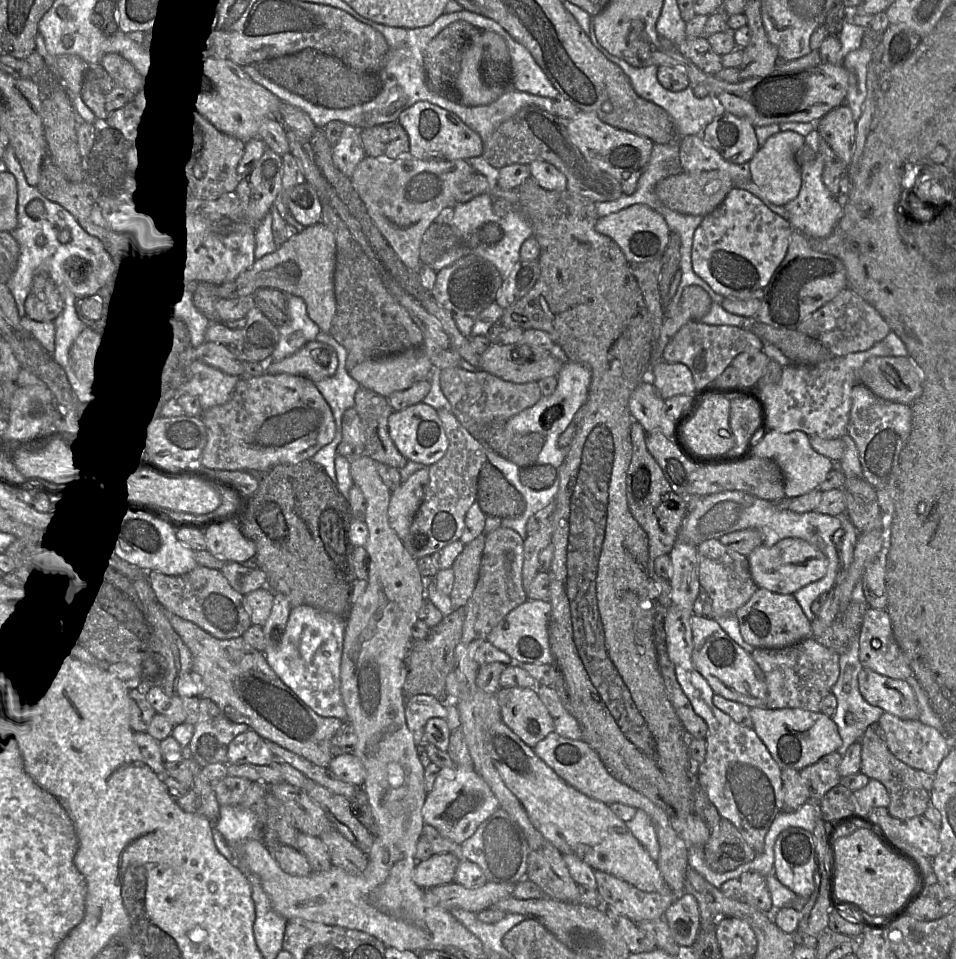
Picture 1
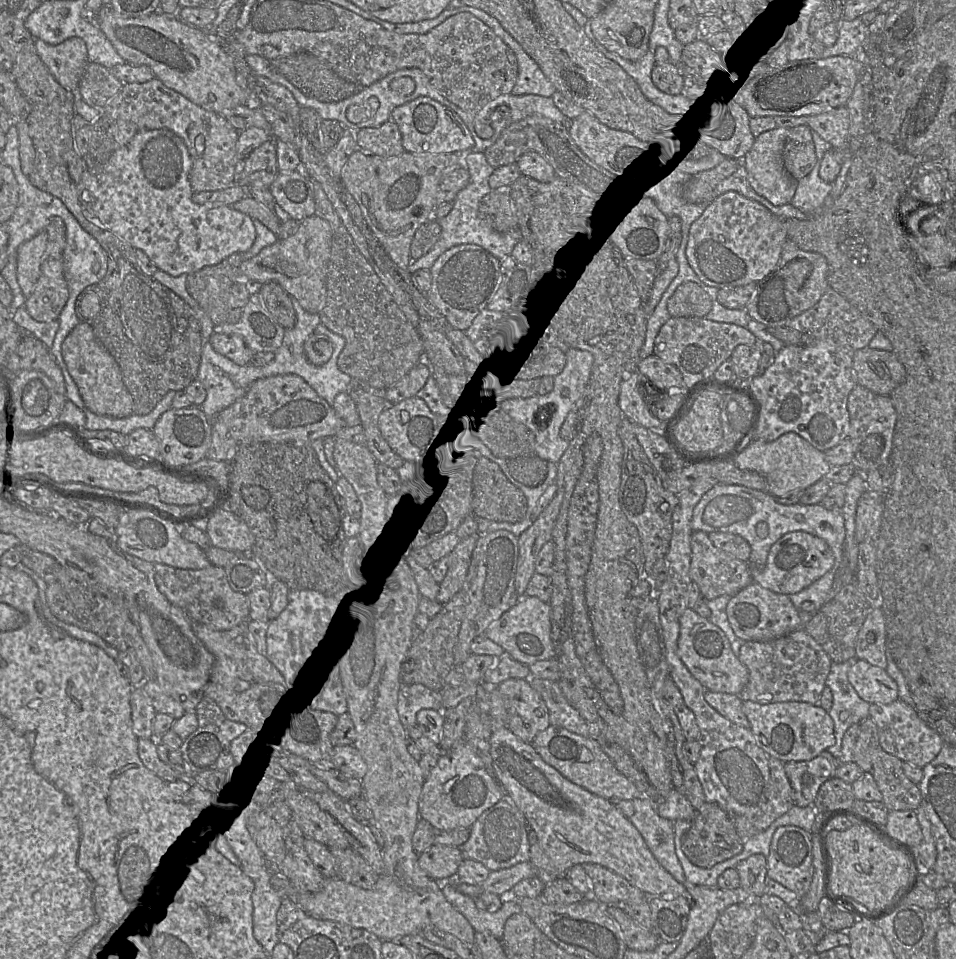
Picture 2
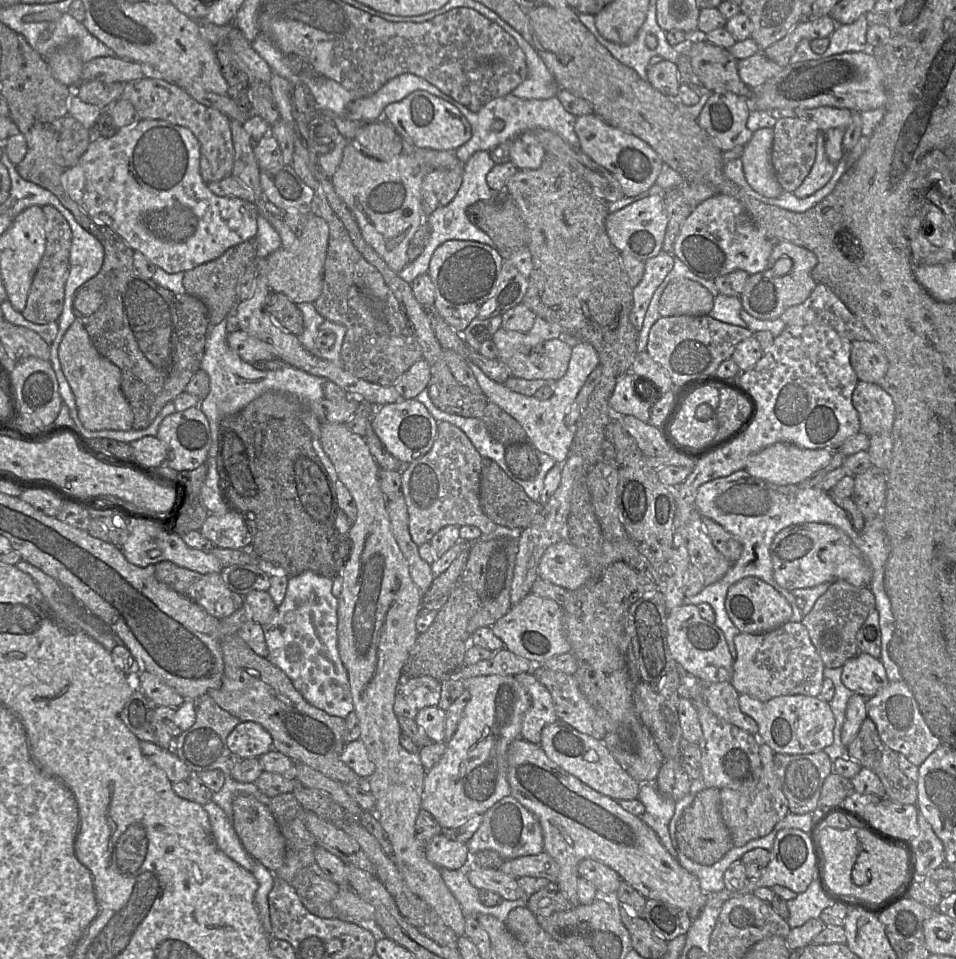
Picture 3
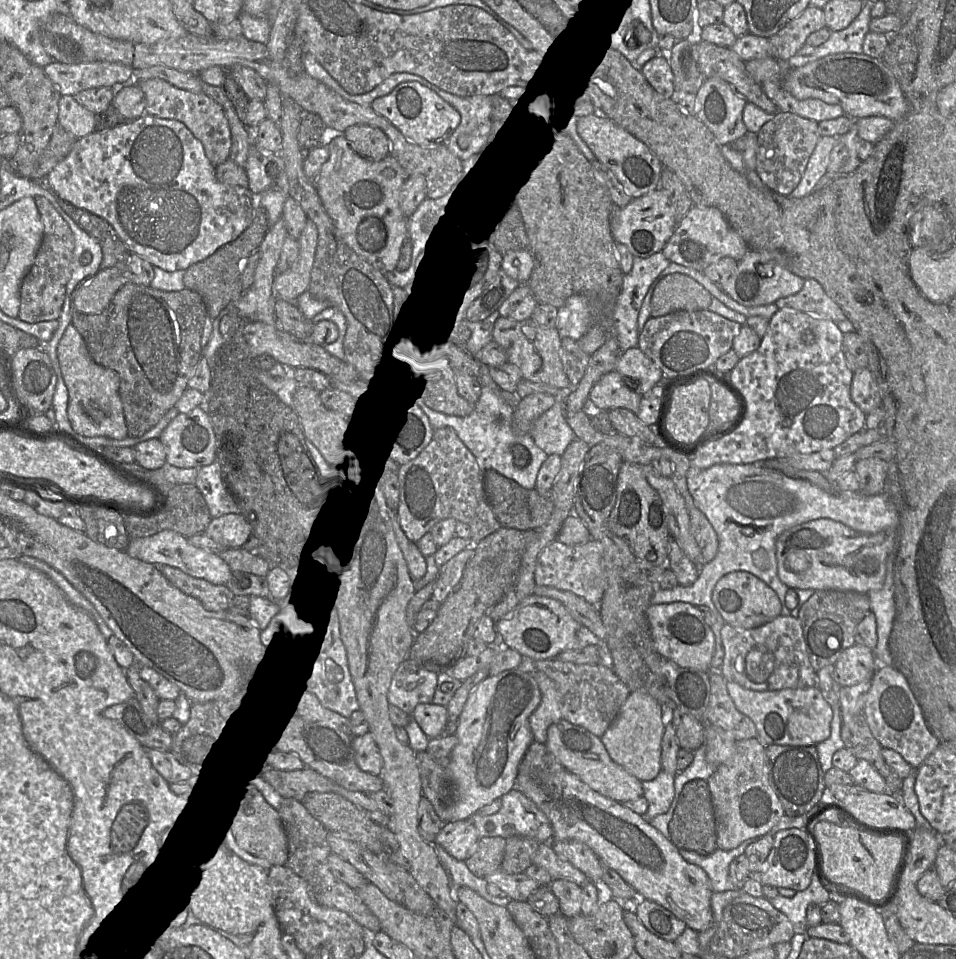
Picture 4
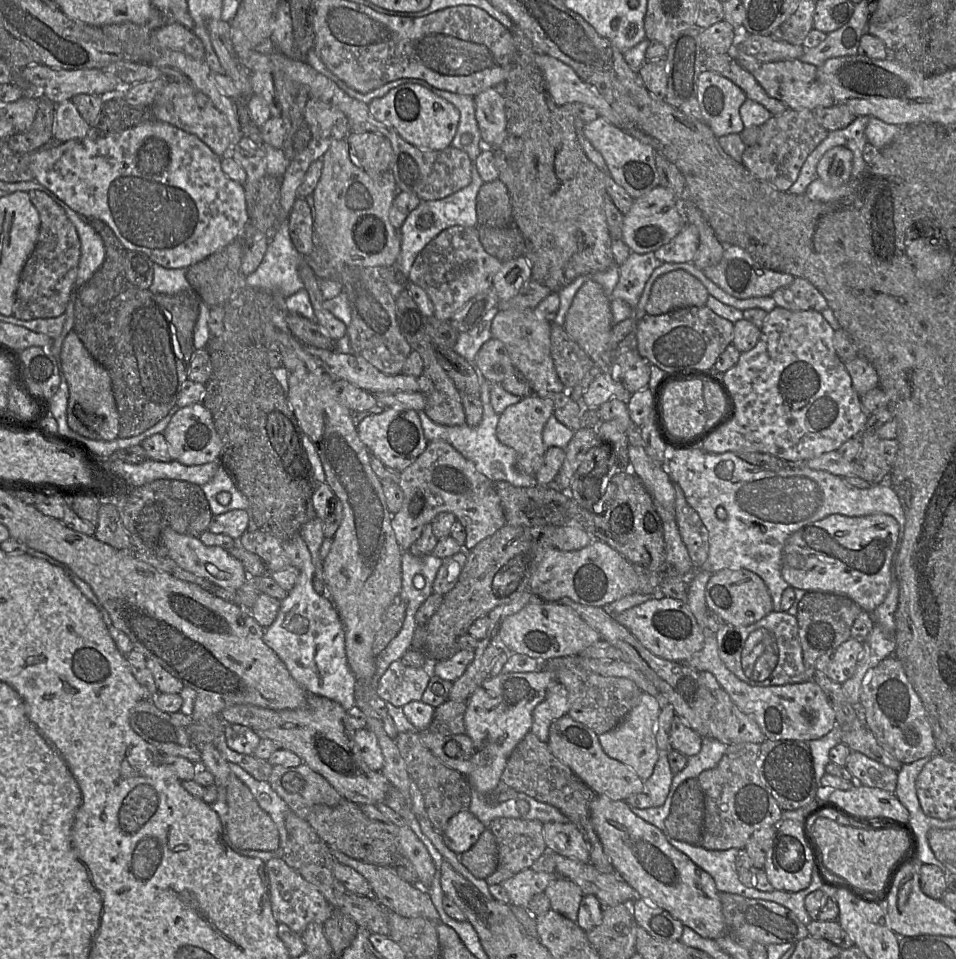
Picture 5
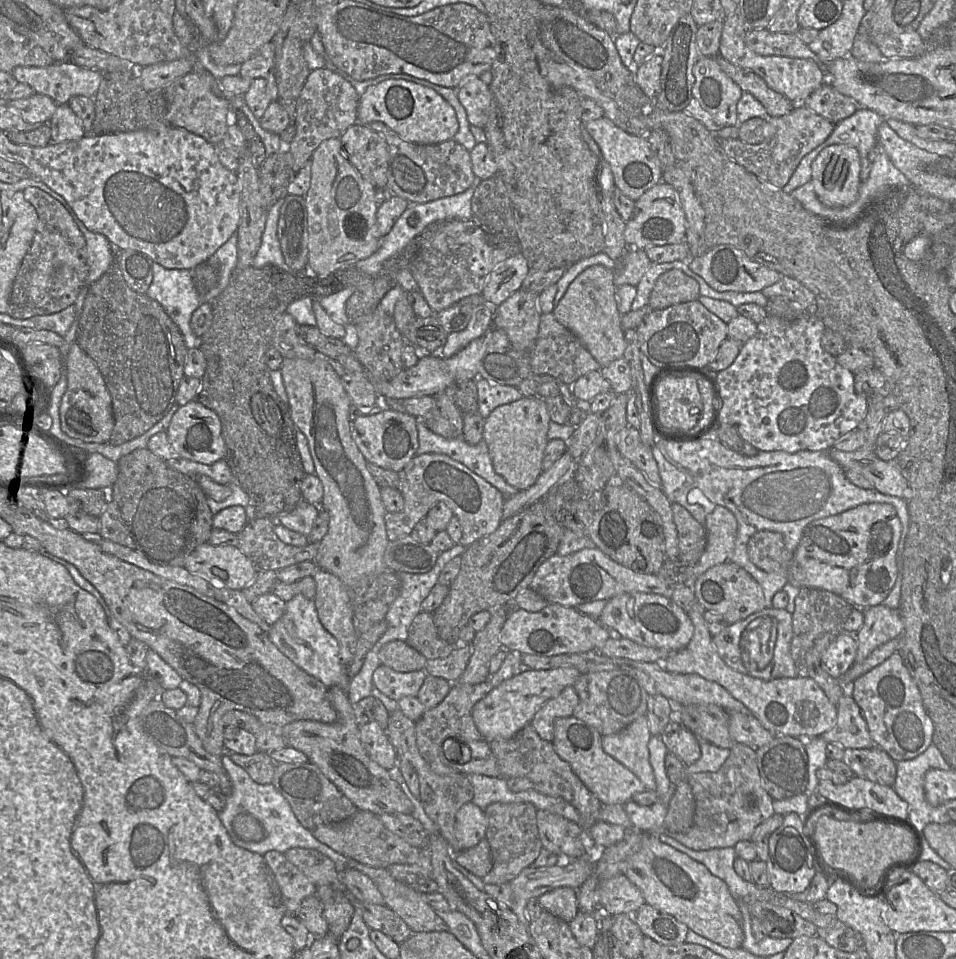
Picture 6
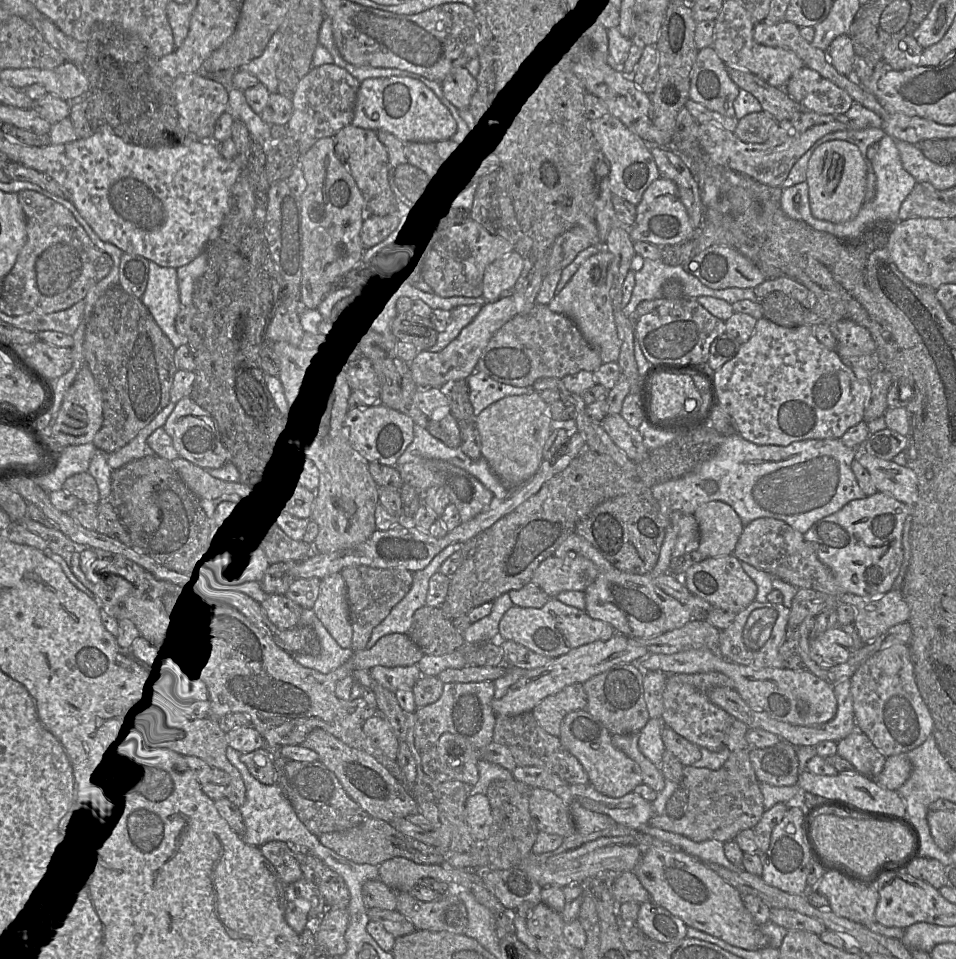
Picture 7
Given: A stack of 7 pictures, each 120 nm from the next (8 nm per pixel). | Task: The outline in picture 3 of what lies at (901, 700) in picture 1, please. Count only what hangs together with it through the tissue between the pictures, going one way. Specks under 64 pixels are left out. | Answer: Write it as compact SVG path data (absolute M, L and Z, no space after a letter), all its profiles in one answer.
M861 652L843 665L841 681L865 698L875 696L889 682L881 660Z

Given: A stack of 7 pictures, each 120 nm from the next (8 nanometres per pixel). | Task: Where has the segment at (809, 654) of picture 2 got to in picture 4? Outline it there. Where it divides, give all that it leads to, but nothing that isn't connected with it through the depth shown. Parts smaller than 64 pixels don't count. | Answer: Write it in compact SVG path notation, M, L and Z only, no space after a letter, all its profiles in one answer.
M779 615L778 617L774 618L770 622L753 629L743 629L743 628L736 628L728 623L725 623L723 628L721 629L721 638L723 642L724 647L724 661L723 665L720 670L713 670L711 667L711 671L719 671L722 673L724 678L727 680L727 682L732 681L740 684L744 688L756 690L756 691L772 691L772 690L781 690L785 688L809 688L813 686L818 686L818 676L817 672L814 670L814 668L811 665L808 650L806 647L806 643L803 637L803 629L801 626L801 622L798 618L790 616L783 616Z

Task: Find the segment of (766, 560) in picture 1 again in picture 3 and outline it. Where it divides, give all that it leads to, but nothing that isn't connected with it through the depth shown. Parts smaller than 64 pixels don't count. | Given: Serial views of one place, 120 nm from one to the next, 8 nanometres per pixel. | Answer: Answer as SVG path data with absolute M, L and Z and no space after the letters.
M803 523L781 530L770 546L775 581L787 590L811 588L834 580L869 587L872 570L860 550L841 529L822 523Z

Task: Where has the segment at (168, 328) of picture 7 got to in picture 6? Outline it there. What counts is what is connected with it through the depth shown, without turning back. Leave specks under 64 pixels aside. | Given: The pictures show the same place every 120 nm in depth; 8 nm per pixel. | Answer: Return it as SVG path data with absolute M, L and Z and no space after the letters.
M153 262L152 282L146 295L157 301L179 328L186 348L199 348L201 339L193 333L190 319L201 305L201 294L194 285L191 270L167 269Z

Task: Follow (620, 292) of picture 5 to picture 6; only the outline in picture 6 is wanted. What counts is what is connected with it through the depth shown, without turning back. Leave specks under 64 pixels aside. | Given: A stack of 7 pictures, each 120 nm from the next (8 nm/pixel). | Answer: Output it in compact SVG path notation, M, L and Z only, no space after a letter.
M629 248L615 270L615 286L619 288L622 285L629 284L636 287L651 263L652 261L645 250Z

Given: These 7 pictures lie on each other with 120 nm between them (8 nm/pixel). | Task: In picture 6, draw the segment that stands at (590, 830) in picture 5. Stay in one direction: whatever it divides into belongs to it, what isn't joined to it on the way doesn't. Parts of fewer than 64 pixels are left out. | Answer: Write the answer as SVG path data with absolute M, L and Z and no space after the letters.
M531 724L523 727L509 739L491 741L490 747L497 759L501 776L505 777L506 779L514 777L525 777L533 783L534 790L548 796L560 797L569 802L578 811L580 815L579 825L584 829L584 832L588 827L592 826L598 821L598 814L602 807L600 801L588 790L579 777L573 772L571 766L558 756L554 750L552 742L543 740Z

